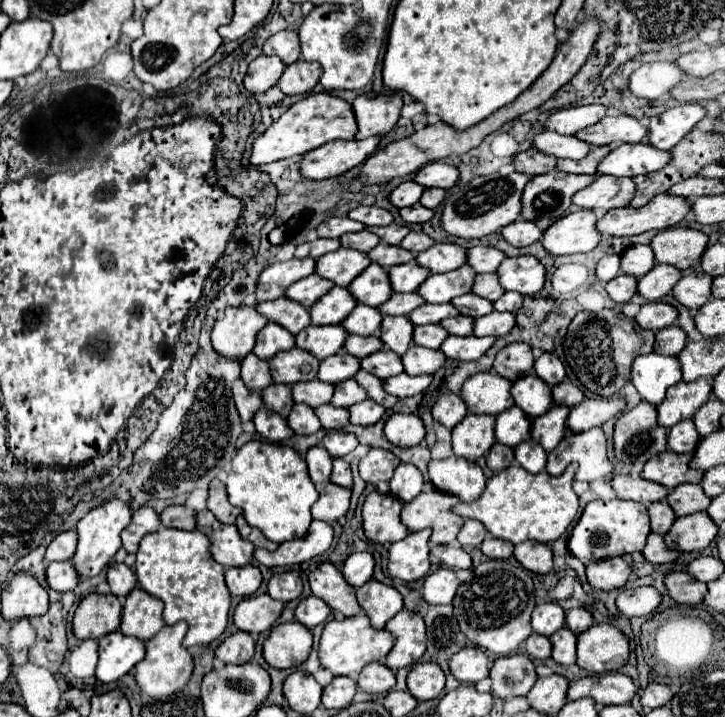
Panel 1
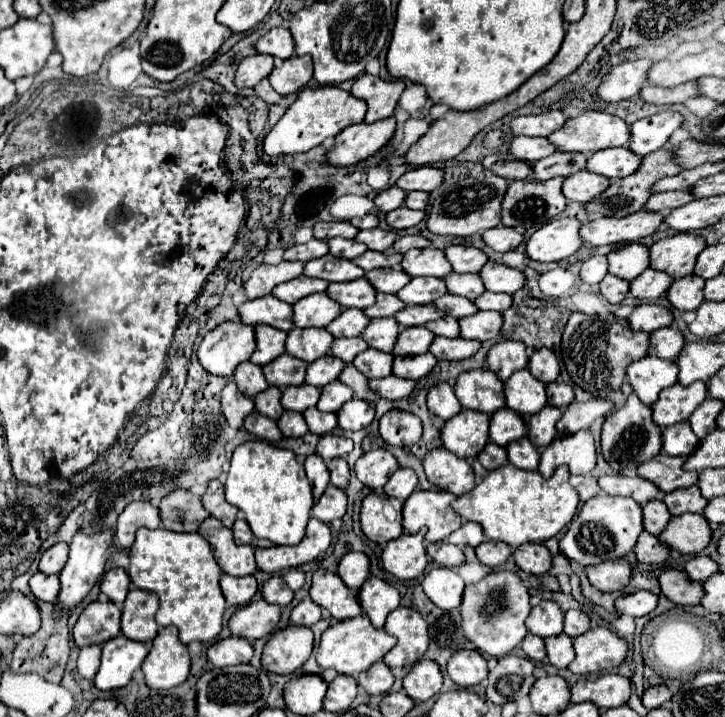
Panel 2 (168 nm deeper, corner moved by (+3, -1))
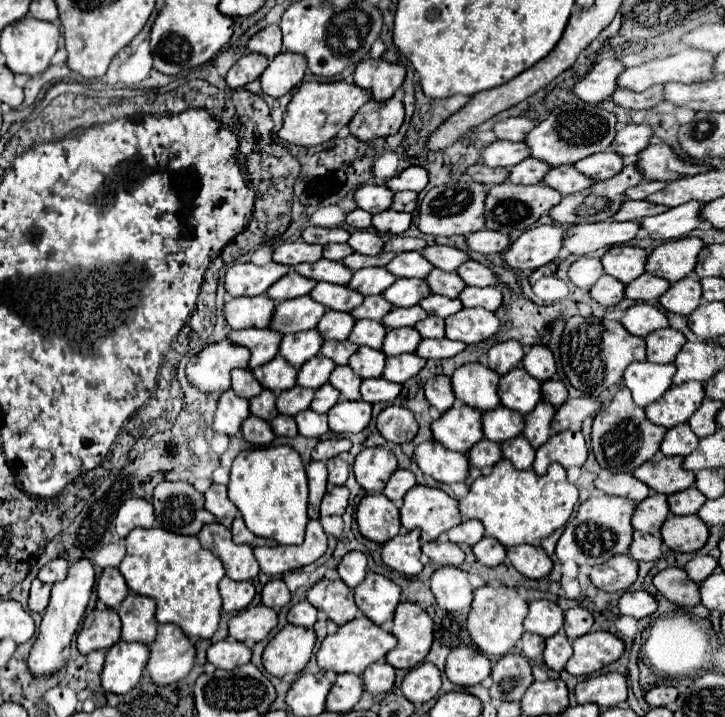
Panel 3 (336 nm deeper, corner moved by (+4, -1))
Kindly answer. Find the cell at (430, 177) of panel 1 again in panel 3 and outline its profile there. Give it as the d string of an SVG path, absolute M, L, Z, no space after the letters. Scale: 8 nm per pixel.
M410 166L386 182L386 186L392 192L402 192L402 190L420 192L420 190L424 190L426 184L428 184L428 172L420 166Z

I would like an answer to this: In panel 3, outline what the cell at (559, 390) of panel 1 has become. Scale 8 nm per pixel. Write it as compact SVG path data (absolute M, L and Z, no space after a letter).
M546 380L546 382L542 382L542 398L546 398L546 402L550 402L554 408L558 408L568 398L566 386L560 380Z

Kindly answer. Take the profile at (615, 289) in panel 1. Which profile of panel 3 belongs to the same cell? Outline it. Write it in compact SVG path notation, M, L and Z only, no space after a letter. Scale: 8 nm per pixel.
M600 276L600 280L590 288L590 298L598 304L610 308L616 306L624 298L624 284L610 276Z

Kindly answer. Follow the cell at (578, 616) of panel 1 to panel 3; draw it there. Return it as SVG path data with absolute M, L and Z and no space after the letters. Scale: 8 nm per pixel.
M576 606L572 610L566 612L566 618L564 618L564 632L570 640L574 638L580 638L584 634L588 634L592 630L592 624L594 624L594 618L588 610Z

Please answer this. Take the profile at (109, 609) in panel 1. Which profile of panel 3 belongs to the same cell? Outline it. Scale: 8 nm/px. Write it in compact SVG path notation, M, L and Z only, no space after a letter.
M92 610L78 634L78 650L86 656L94 650L108 650L120 640L120 616L116 610Z

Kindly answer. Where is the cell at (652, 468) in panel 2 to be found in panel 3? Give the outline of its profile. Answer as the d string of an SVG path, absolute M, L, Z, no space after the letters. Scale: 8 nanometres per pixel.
M670 456L662 460L648 460L634 470L634 476L648 488L660 494L674 494L694 484L694 472L682 468L682 456Z

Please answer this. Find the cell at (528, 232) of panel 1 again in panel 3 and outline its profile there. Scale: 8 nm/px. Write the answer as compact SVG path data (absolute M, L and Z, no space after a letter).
M478 230L470 236L466 236L466 244L474 252L494 254L494 252L504 252L508 248L510 240L506 234L500 234L494 230Z

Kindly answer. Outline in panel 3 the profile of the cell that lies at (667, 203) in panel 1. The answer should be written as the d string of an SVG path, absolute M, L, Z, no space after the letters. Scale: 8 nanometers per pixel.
M596 222L596 224L576 224L564 232L562 248L570 254L582 256L606 246L618 246L630 242L638 234L640 226L636 222Z

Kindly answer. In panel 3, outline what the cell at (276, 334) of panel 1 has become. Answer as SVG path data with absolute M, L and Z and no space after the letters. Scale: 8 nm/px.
M245 328L230 330L226 334L226 338L232 344L248 348L252 352L252 356L250 356L250 368L256 368L256 366L266 364L268 360L272 360L278 354L282 334L278 334L278 332L274 332L274 330L268 328Z

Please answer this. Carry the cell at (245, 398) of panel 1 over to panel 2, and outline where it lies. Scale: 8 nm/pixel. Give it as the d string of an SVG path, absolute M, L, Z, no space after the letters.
M229 380L229 384L223 388L221 404L223 404L223 414L231 428L241 428L245 416L255 410L253 398L243 396L233 380Z

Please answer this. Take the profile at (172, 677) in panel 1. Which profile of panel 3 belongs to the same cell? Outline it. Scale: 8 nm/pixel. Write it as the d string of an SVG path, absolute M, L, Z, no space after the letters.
M162 624L158 626L158 638L152 644L146 670L156 684L168 686L188 676L194 656L196 650L190 638L176 624Z

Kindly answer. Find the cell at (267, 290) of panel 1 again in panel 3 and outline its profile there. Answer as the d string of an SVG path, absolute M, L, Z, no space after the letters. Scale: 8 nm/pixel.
M270 262L266 266L248 264L232 264L226 270L226 292L230 296L258 296L264 294L278 278L288 272L288 266Z

